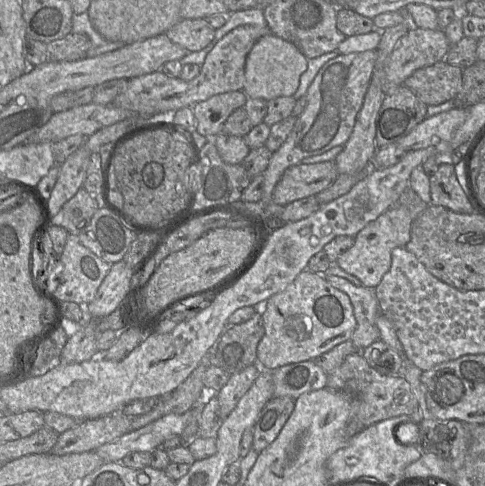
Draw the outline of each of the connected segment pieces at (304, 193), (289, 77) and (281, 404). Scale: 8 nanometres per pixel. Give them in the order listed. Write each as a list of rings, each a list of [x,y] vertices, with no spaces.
[[[334,161],[291,166],[276,184],[272,203],[279,209],[296,200],[316,196],[331,186],[337,176]]]
[[[269,32],[259,38],[247,55],[243,91],[248,98],[269,101],[278,97],[294,96],[308,59],[293,43]]]
[[[288,396],[272,397],[263,407],[253,428],[252,449],[258,454],[279,435],[294,409],[294,399]]]

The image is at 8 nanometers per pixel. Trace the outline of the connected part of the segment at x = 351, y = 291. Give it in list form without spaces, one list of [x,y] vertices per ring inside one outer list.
[[[322,274],[334,288],[346,294],[353,308],[356,321],[351,341],[358,352],[380,340],[376,319],[380,315],[375,288],[354,286],[348,280],[335,275]]]

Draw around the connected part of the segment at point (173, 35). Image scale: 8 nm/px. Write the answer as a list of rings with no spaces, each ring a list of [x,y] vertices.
[[[203,18],[181,19],[165,35],[173,43],[194,52],[202,50],[214,39],[215,30]]]

